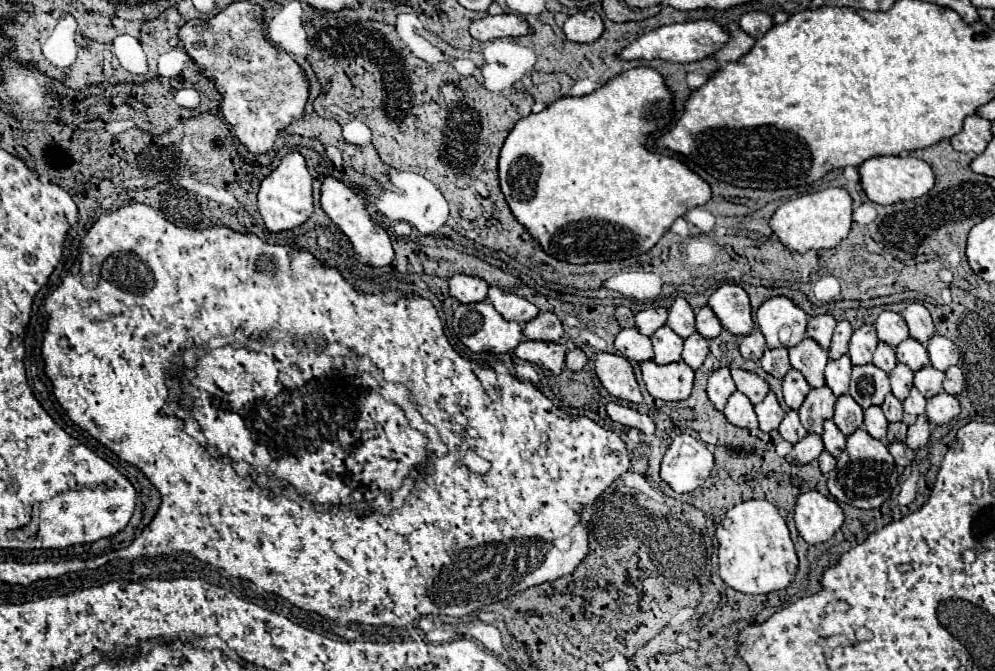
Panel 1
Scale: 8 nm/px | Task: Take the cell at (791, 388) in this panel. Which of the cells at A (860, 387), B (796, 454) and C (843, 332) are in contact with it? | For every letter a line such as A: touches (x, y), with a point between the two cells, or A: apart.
A: apart
B: apart
C: apart

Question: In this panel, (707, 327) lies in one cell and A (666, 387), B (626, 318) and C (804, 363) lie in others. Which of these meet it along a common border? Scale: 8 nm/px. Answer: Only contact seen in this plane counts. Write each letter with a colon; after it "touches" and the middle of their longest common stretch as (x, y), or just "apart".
A: apart
B: apart
C: apart

